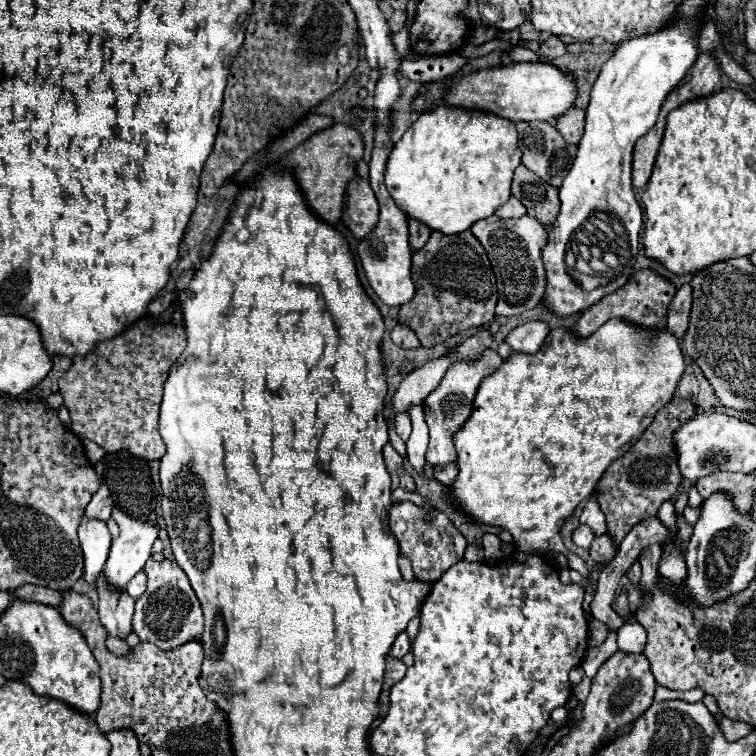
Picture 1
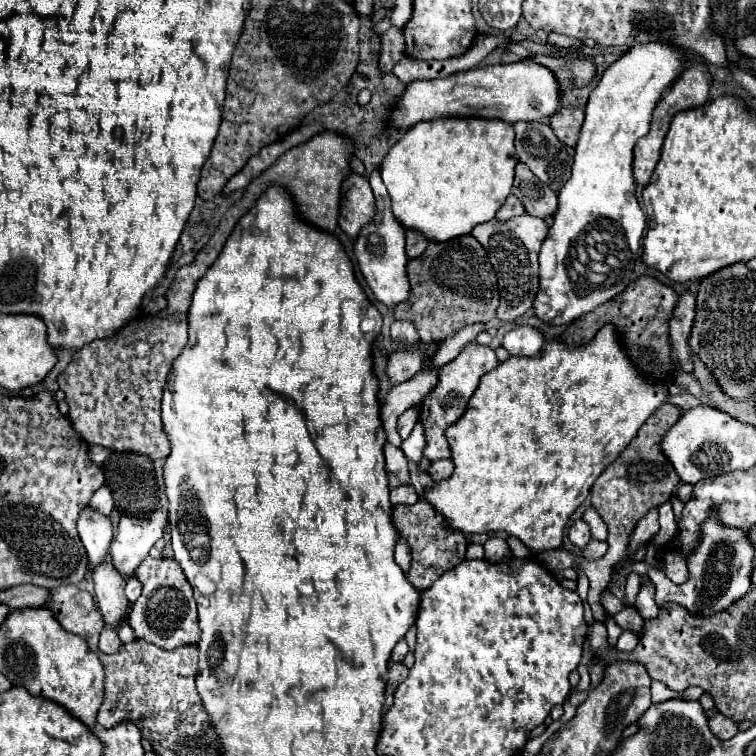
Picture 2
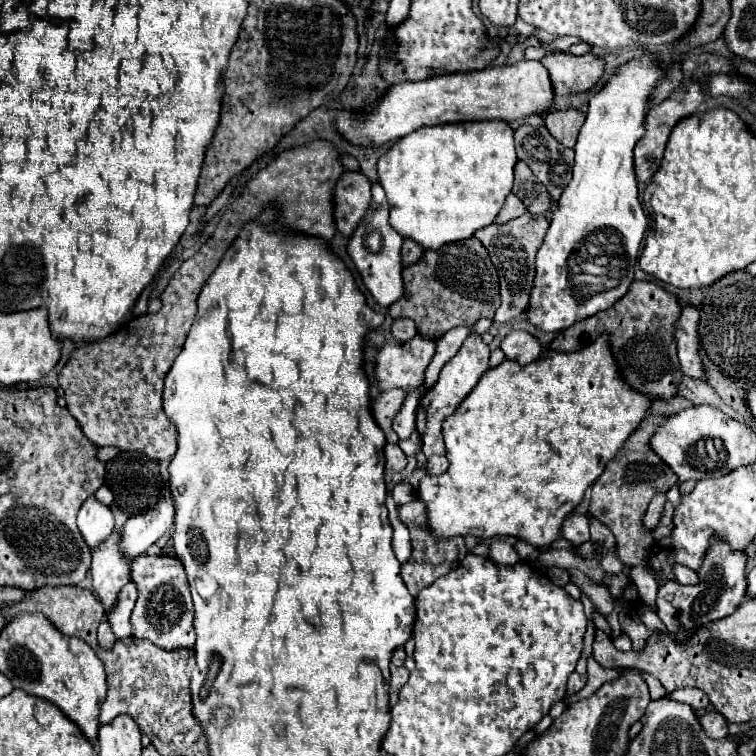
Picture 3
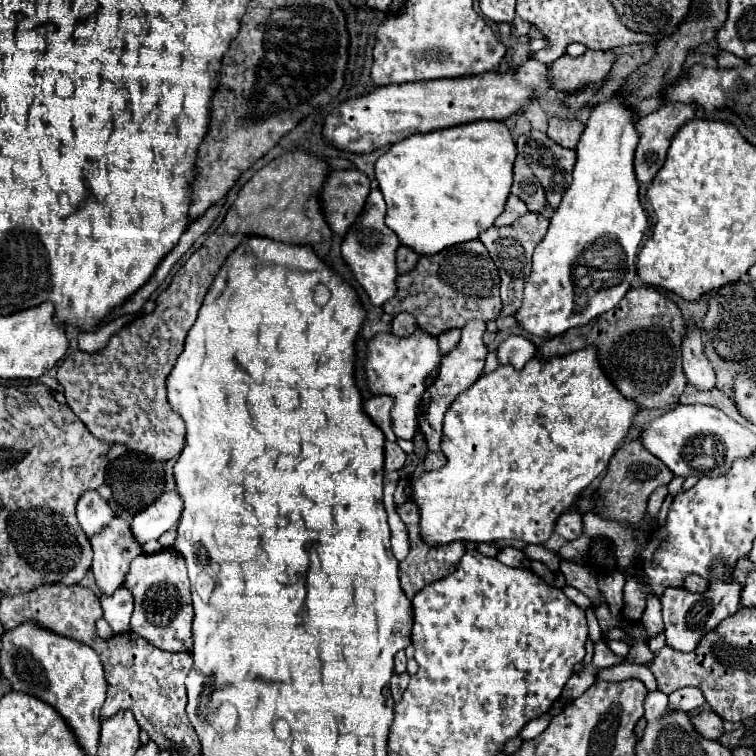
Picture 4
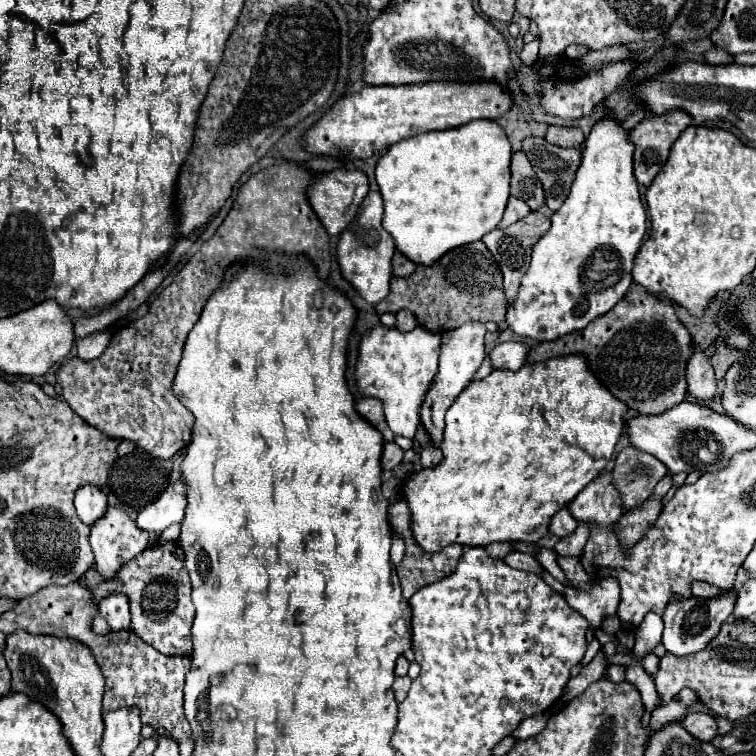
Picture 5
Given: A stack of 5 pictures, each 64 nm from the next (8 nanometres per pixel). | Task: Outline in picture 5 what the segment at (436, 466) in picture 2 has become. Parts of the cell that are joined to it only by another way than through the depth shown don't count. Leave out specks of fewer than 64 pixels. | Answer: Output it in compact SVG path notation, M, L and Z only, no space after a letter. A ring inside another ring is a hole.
M426 448L426 450L422 452L422 464L424 464L424 468L434 468L434 466L438 466L442 460L444 460L444 456L442 456L442 452L440 452L438 448Z

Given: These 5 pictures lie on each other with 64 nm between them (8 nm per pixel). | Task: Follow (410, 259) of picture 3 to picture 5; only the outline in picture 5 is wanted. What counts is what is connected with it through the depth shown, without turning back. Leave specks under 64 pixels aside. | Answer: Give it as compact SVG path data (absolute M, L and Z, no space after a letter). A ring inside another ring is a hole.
M396 252L392 258L392 268L394 268L394 276L410 276L414 272L416 264L410 258L406 258L404 254Z

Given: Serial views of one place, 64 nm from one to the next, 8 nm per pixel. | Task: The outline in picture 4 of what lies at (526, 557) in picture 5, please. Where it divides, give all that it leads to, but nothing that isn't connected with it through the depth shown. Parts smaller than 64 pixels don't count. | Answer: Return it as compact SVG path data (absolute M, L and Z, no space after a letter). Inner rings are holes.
M506 546L506 548L500 548L498 550L498 556L496 556L496 560L500 560L502 564L506 564L506 566L530 566L530 560L520 552L520 550L516 550L516 548L510 548L510 546Z

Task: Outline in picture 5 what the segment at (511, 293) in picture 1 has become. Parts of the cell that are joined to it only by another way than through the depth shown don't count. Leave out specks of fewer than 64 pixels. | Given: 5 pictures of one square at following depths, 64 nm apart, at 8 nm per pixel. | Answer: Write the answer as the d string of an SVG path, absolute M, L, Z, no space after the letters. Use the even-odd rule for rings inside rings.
M530 212L524 220L518 220L516 224L508 226L508 228L494 228L492 232L488 232L482 242L490 248L492 256L496 258L502 276L504 276L504 296L508 298L508 304L514 304L514 300L518 298L518 288L520 288L520 280L526 274L526 270L530 268L530 254L532 254L532 246L548 232L550 228L550 220L542 214L542 212Z

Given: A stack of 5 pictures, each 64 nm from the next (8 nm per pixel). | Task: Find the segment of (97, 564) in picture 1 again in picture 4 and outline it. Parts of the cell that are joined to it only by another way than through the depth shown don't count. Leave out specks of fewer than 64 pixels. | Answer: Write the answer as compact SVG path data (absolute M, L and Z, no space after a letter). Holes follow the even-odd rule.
M96 490L82 494L82 498L78 500L76 512L78 512L78 522L88 538L102 532L114 520L112 508L104 498L100 498Z

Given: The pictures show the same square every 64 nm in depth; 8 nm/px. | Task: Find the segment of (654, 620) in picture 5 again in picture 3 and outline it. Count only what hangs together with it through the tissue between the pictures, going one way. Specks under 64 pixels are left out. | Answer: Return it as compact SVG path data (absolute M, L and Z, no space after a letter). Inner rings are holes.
M636 566L636 568L632 568L632 572L630 572L630 580L634 580L634 584L638 586L638 594L640 594L642 602L646 602L646 604L650 604L650 606L656 608L654 600L656 600L656 590L658 590L658 586L656 586L656 580L652 578L652 574L646 572L644 566Z

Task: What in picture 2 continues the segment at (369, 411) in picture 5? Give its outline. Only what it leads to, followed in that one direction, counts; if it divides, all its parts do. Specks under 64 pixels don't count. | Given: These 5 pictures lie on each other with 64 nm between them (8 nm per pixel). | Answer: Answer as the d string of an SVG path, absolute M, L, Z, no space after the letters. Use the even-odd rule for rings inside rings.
M426 366L416 376L412 376L410 380L394 386L388 392L386 402L382 406L382 422L384 422L384 432L388 436L388 442L394 444L396 448L402 446L402 438L396 432L396 418L402 412L406 412L410 406L422 404L424 396L430 394L436 388L438 376L440 376L440 370L436 370L432 366Z

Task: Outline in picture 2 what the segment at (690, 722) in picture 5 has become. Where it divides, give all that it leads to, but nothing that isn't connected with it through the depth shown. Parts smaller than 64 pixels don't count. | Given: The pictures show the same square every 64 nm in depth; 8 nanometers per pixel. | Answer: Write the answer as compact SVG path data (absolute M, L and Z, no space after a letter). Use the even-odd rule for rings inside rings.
M716 712L716 714L710 716L710 730L712 730L718 738L726 738L726 740L734 738L734 736L740 732L738 726L736 726L736 722L730 720L730 718L726 718L726 716L722 716L720 712Z

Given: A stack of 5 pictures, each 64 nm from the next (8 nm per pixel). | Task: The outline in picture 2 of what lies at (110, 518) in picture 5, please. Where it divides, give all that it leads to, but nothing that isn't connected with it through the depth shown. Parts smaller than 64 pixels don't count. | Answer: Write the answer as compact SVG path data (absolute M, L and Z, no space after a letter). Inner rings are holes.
M110 556L106 558L106 564L102 568L96 568L92 572L94 584L96 584L96 602L102 612L104 624L112 630L118 630L120 624L128 622L132 604L124 594L126 580L122 576L114 576L114 568L110 568Z

